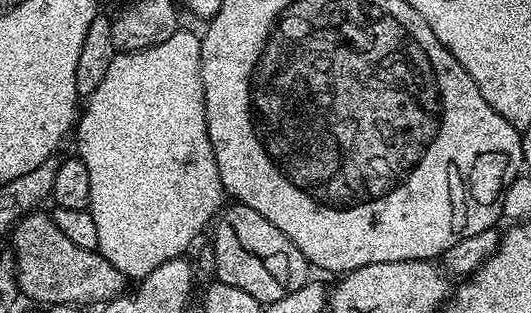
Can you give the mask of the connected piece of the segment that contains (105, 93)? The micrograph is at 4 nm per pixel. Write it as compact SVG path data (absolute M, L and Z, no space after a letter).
M178 29L177 32L153 47L138 52L119 52L116 53L112 62L109 64L108 73L105 74L104 81L91 96L86 99L83 114L78 117L75 126L77 134L76 153L89 171L89 202L91 203L90 212L93 214L93 222L97 222L97 251L117 270L121 270L124 278L130 278L138 282L144 276L153 274L157 266L161 266L170 260L178 260L184 255L183 252L199 235L203 232L203 227L214 221L220 215L221 209L225 204L225 193L223 183L220 180L220 172L217 170L217 162L213 146L209 142L207 133L207 119L205 118L204 86L201 82L201 60L200 60L201 38L185 30Z

